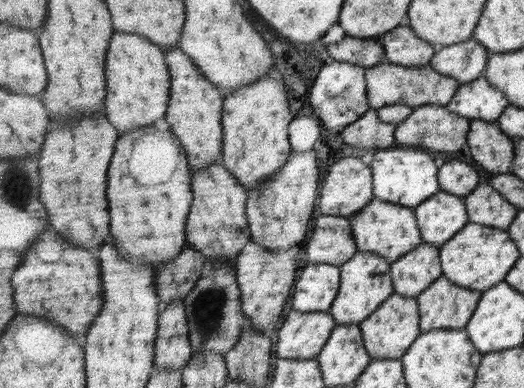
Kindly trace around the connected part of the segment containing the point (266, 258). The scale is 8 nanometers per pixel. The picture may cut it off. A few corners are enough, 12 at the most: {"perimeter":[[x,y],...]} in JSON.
{"perimeter":[[251,240],[237,258],[243,312],[258,330],[281,320],[297,254]]}

